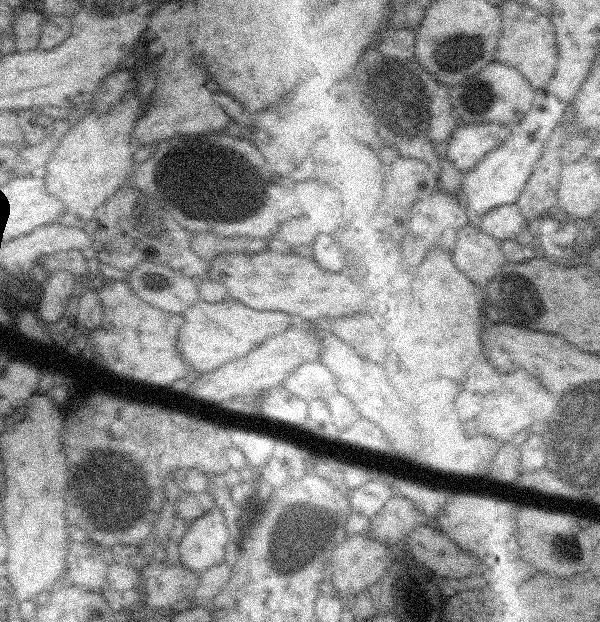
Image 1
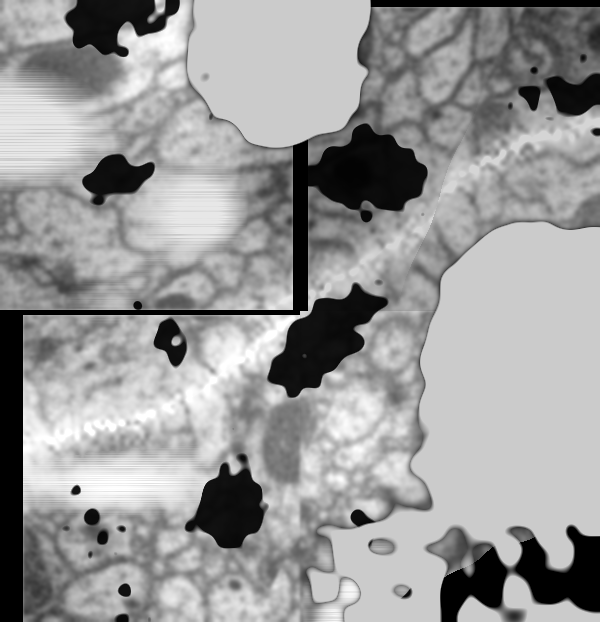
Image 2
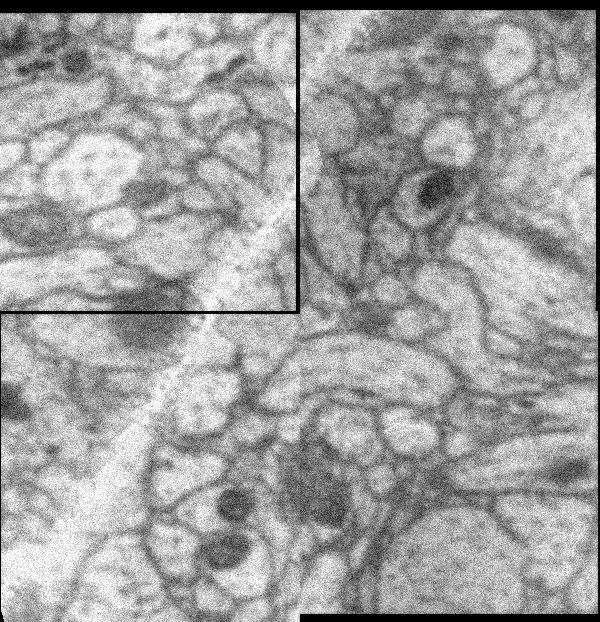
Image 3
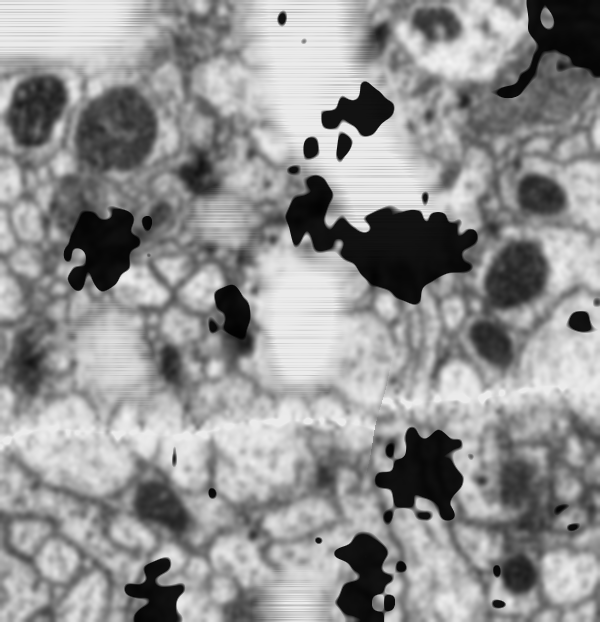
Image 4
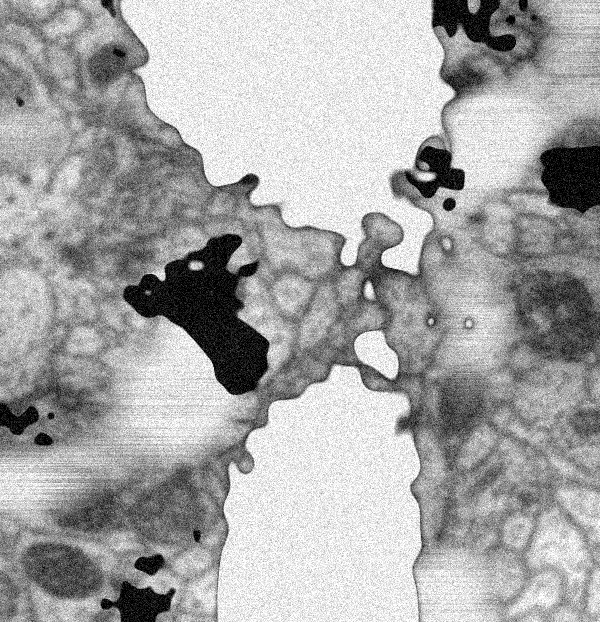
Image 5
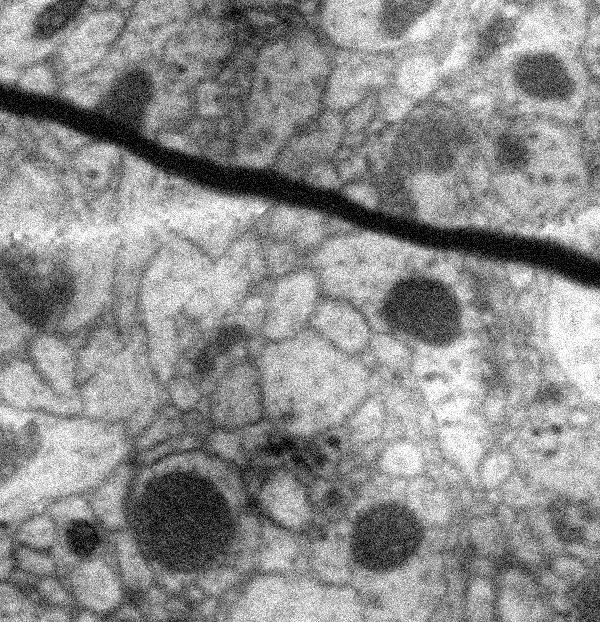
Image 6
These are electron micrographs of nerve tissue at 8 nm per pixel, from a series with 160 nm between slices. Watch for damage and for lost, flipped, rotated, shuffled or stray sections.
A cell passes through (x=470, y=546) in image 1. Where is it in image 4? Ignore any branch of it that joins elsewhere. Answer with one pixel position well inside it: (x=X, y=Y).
(x=131, y=532)

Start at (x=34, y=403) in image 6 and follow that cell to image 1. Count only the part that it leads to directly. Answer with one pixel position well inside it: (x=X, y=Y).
(x=478, y=256)

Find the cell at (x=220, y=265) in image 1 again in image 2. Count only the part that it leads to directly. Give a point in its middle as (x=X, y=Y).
(x=200, y=135)

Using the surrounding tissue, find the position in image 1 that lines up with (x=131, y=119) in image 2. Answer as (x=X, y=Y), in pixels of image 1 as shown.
(x=239, y=252)

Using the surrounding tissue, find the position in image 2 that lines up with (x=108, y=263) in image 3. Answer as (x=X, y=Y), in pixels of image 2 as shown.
(x=559, y=204)

